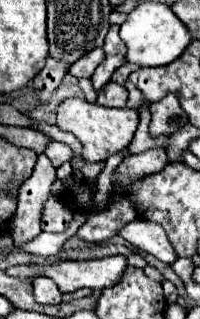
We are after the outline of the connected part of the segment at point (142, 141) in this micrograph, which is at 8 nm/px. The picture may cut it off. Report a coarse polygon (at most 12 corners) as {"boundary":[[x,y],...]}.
{"boundary":[[149,105],[140,109],[140,125],[128,145],[128,155],[164,147],[166,137],[148,133]]}

